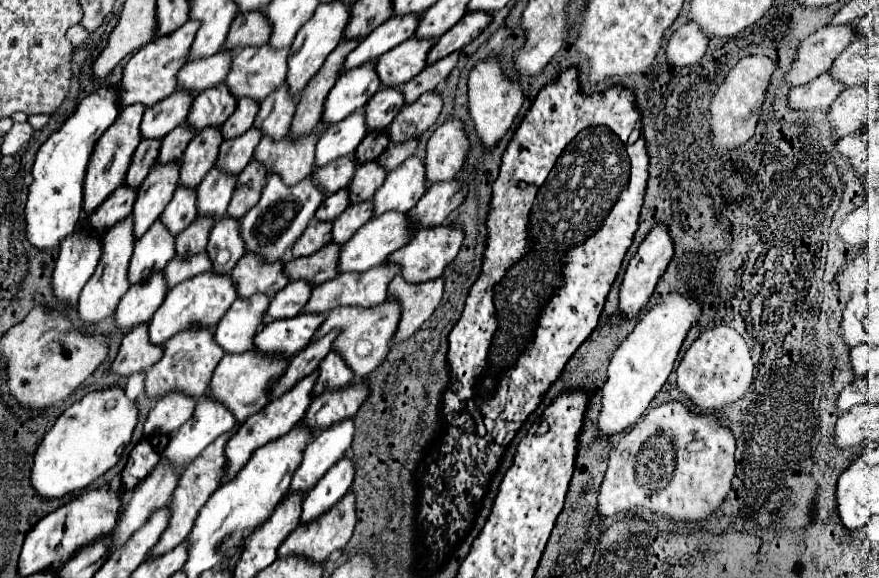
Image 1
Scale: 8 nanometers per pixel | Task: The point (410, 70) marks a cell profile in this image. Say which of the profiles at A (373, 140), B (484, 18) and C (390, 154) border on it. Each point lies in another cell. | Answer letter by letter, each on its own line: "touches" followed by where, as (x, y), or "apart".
A: apart
B: touches (428, 52)
C: apart

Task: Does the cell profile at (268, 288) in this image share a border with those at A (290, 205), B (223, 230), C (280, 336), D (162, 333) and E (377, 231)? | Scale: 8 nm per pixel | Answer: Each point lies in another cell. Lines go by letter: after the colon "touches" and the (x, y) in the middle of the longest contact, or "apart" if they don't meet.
A: touches (262, 259)
B: touches (237, 262)
C: apart
D: touches (234, 285)
E: apart

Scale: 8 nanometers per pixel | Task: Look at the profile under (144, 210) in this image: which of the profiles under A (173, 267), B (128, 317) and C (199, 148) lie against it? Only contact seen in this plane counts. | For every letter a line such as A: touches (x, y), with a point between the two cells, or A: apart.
A: apart
B: apart
C: touches (178, 175)

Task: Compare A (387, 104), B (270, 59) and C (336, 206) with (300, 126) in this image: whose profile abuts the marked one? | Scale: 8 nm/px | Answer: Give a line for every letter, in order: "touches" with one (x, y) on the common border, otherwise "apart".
A: apart
B: apart
C: apart

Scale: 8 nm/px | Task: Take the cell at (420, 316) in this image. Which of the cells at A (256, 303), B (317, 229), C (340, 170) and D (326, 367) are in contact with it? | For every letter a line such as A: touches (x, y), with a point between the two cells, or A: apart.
A: apart
B: apart
C: apart
D: apart

